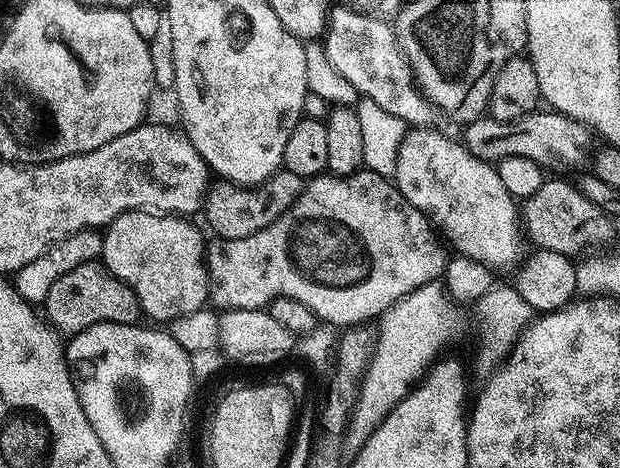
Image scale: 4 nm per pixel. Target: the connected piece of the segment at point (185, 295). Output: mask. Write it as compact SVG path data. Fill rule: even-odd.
M132 209L115 218L104 230L100 260L110 273L135 291L142 314L153 320L150 322L168 323L179 315L191 315L191 311L206 308L209 301L207 241L189 221L192 220L181 215L158 215L148 209Z

